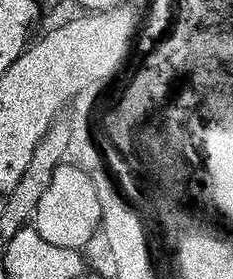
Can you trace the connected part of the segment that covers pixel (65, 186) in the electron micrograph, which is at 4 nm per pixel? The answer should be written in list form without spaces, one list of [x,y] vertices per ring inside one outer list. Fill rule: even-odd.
[[[64,163],[59,166],[54,174],[53,181],[45,196],[38,206],[38,213],[35,218],[35,229],[41,233],[41,237],[51,245],[58,248],[69,248],[71,250],[84,250],[84,246],[89,244],[94,235],[97,235],[102,228],[103,214],[101,213],[101,201],[97,194],[96,185],[92,177],[82,168],[74,163]]]

